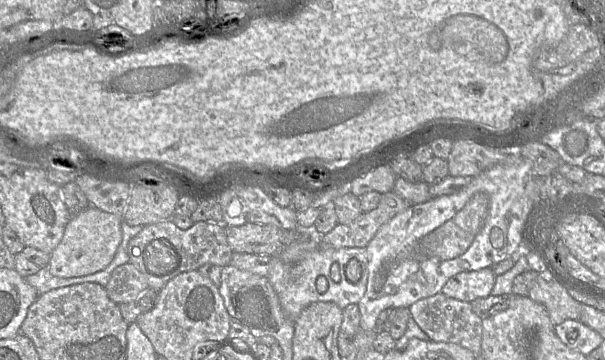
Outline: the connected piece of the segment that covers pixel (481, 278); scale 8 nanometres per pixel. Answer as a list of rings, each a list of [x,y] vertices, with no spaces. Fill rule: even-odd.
[[[492,268],[460,272],[445,283],[441,293],[447,297],[471,303],[477,298],[491,295],[495,280],[496,276]]]

